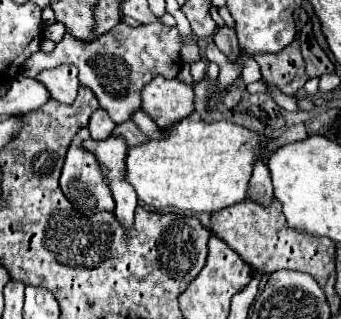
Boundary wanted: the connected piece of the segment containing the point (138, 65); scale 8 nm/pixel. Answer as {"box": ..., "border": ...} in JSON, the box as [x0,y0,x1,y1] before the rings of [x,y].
{"box":[22,23,182,123],"border":[[[120,23],[114,27],[114,51],[104,51],[104,49],[106,43],[102,41],[98,41],[98,49],[88,49],[88,43],[82,43],[72,35],[64,35],[64,39],[56,45],[52,53],[48,55],[42,51],[34,53],[24,63],[22,73],[26,77],[36,77],[44,69],[72,63],[78,67],[80,85],[92,89],[92,93],[100,101],[100,107],[108,111],[114,123],[124,123],[132,119],[132,115],[142,107],[140,91],[144,89],[146,83],[150,83],[158,75],[162,75],[164,79],[174,79],[182,67],[182,59],[178,55],[180,51],[178,31],[174,27],[166,27],[160,23],[150,23],[136,29],[128,27],[126,23]]]}

